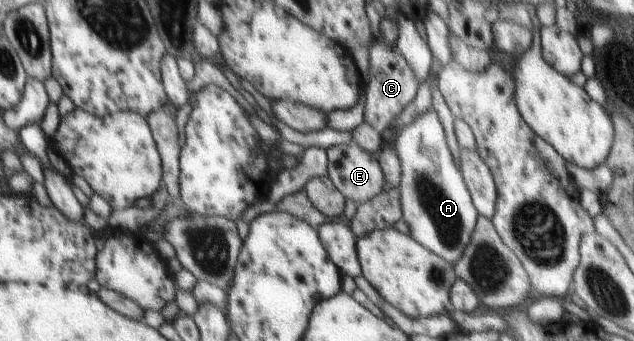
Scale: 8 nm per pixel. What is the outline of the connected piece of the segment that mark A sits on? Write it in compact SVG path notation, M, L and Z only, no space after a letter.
M431 111L416 119L411 125L403 126L398 130L393 145L397 149L401 161L402 175L399 188L401 191L401 210L404 221L408 224L411 236L420 245L425 246L432 253L444 258L448 263L456 264L464 256L465 250L471 243L471 235L476 225L476 209L472 205L470 193L462 181L462 175L454 163L454 157L446 143L446 133L436 117L436 111Z

